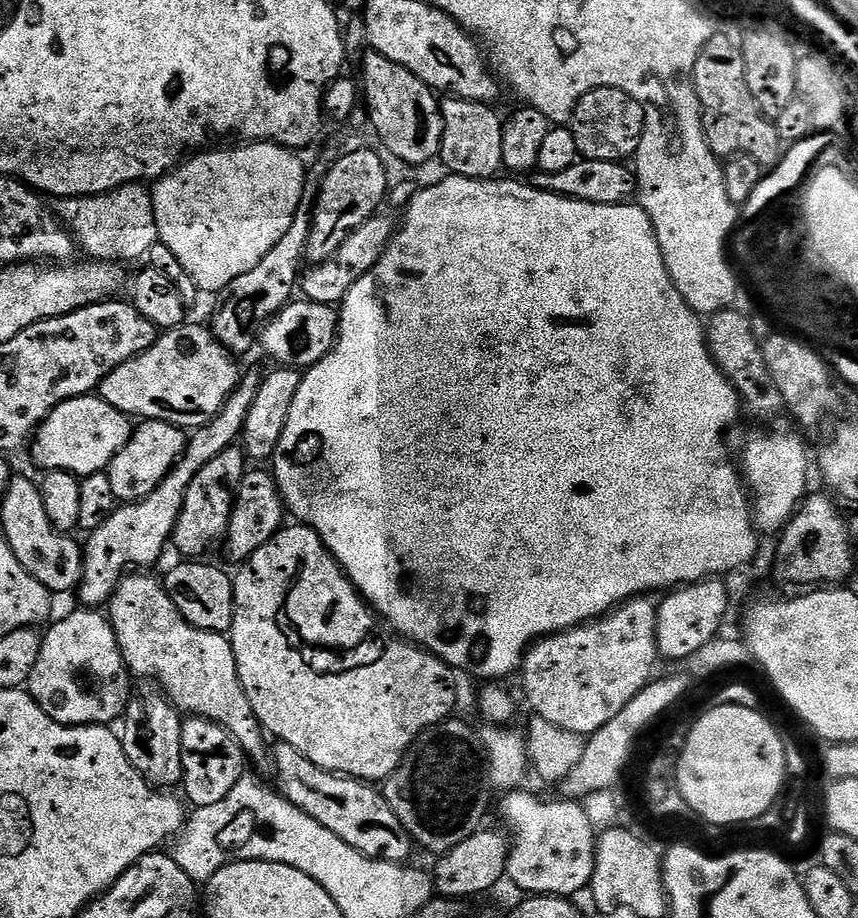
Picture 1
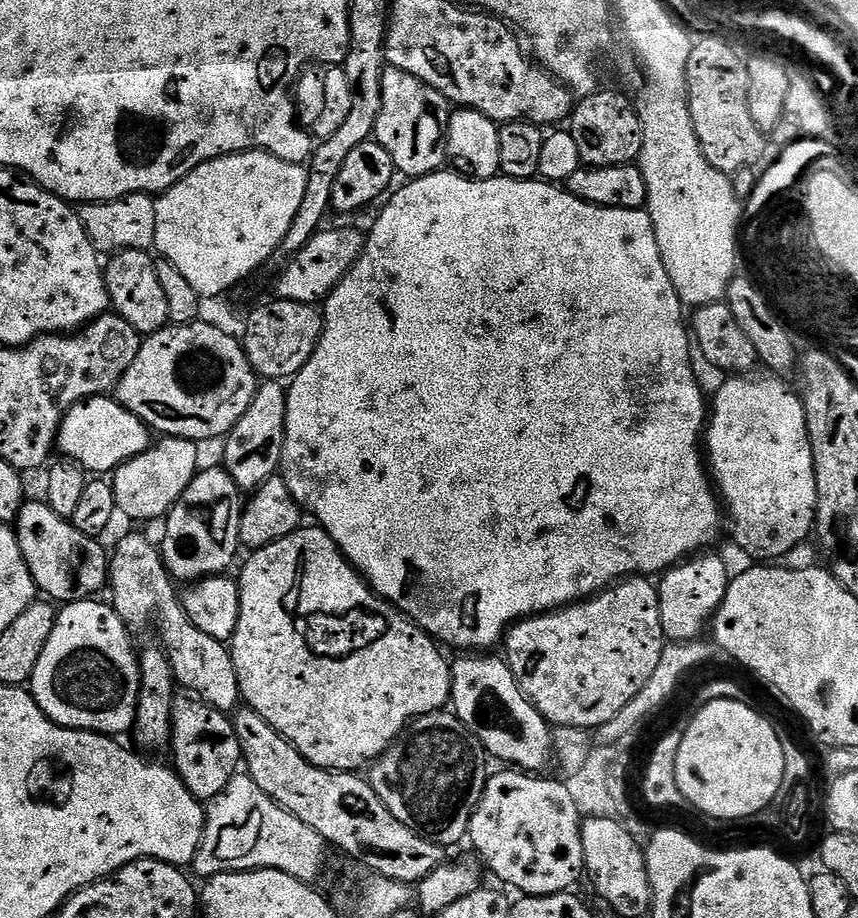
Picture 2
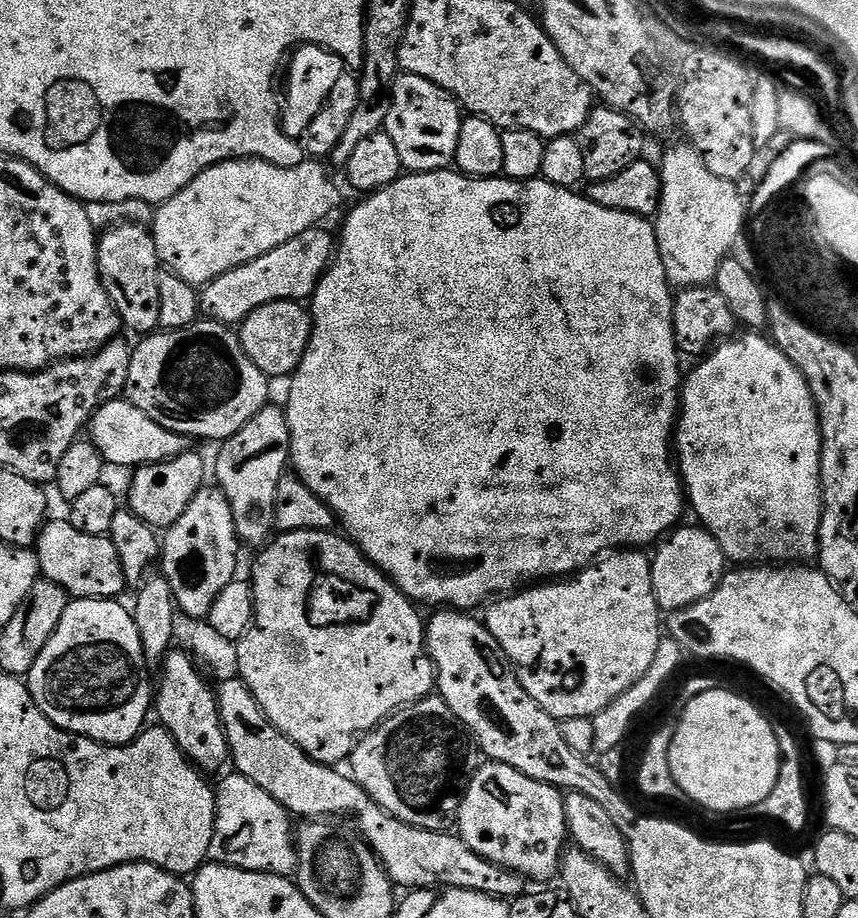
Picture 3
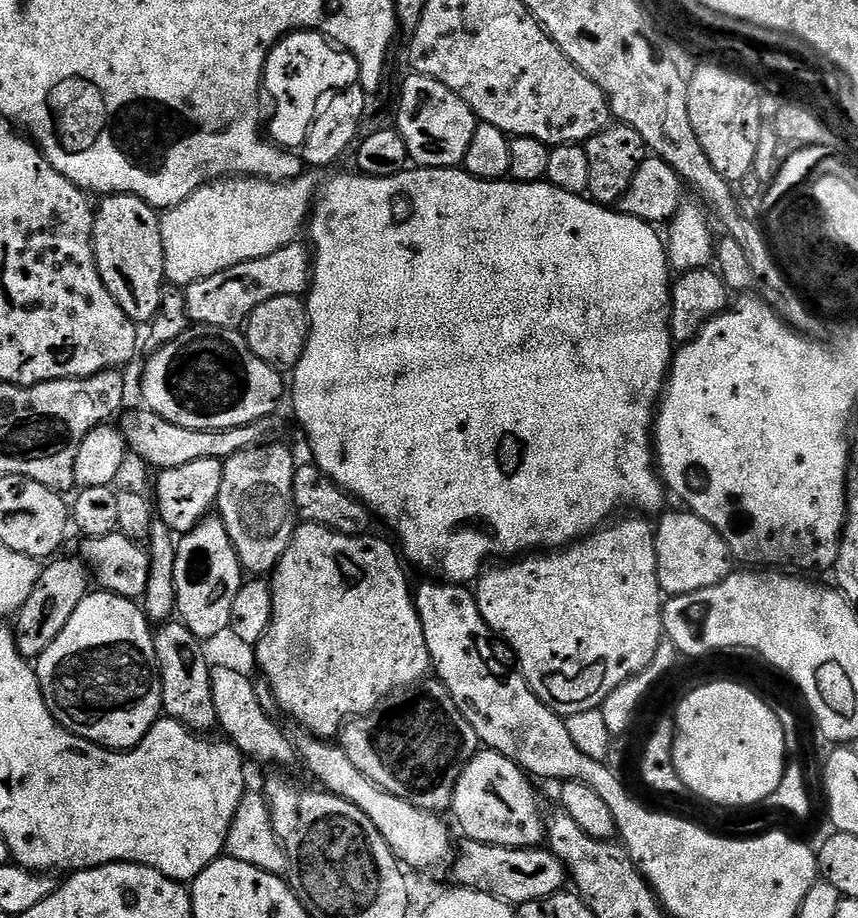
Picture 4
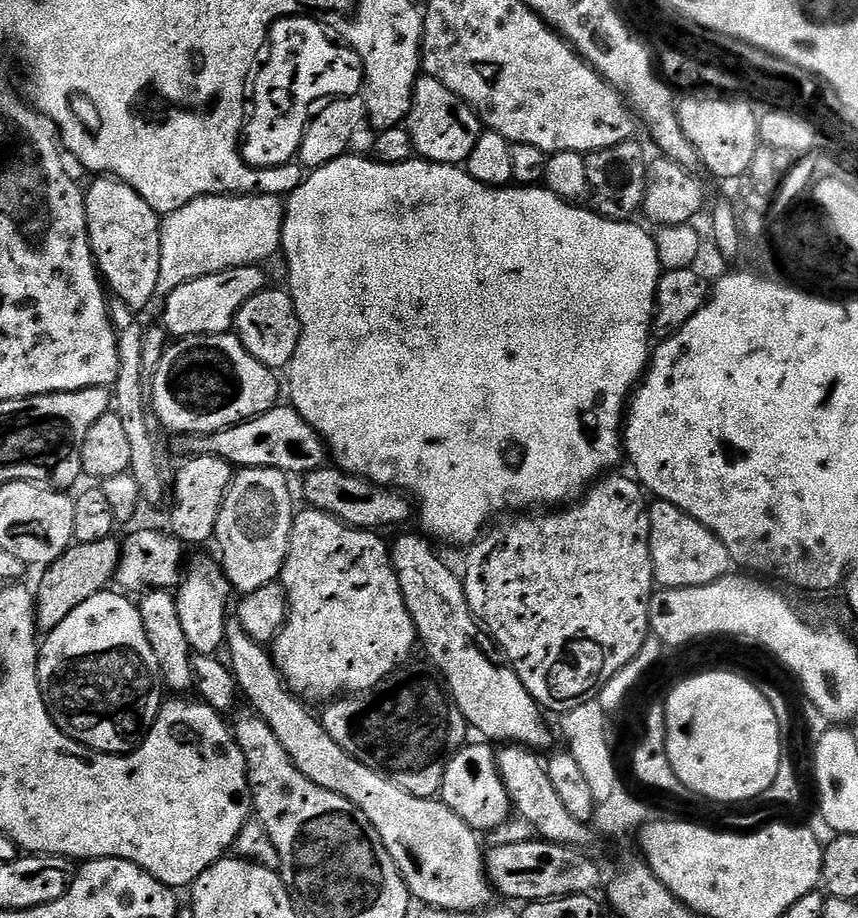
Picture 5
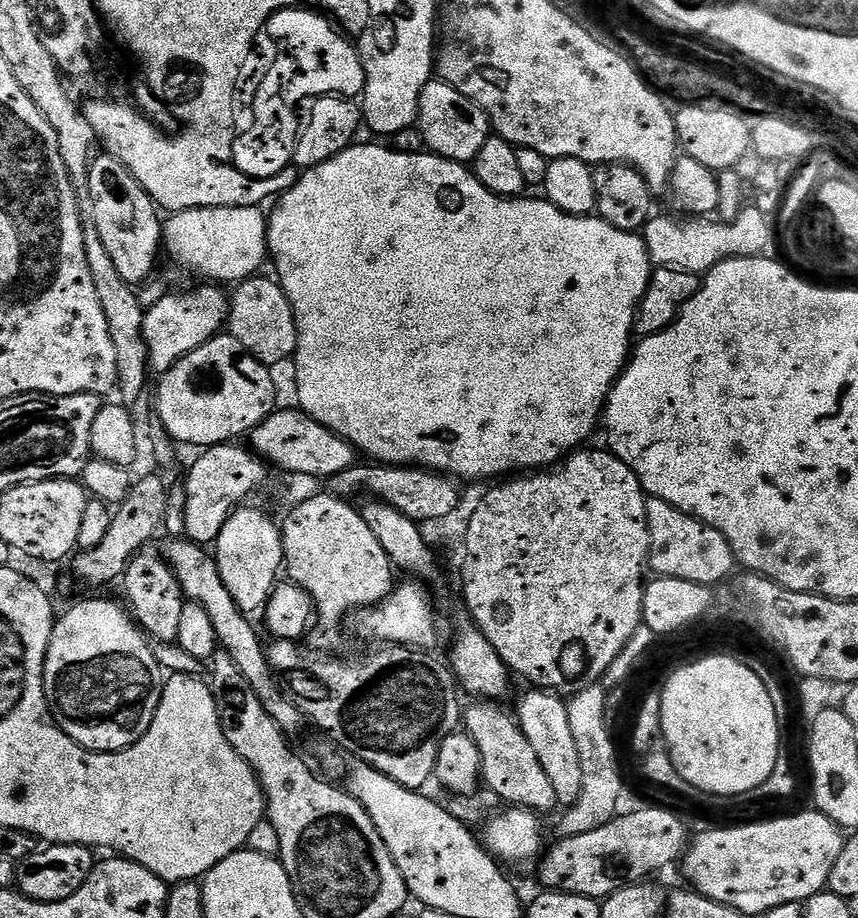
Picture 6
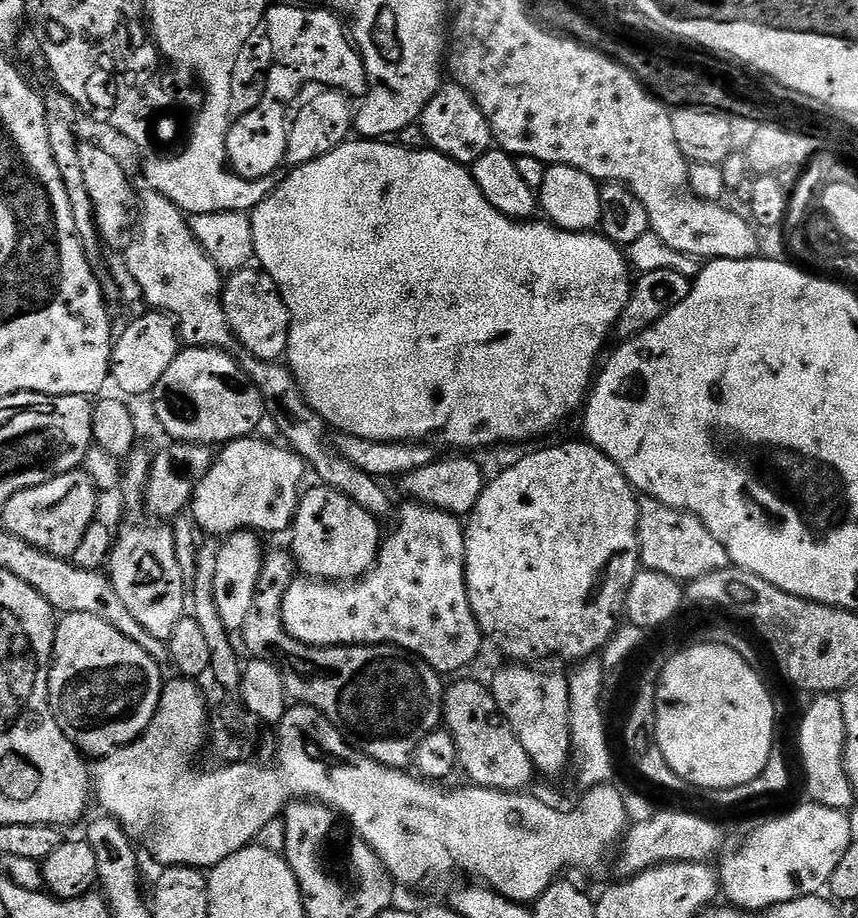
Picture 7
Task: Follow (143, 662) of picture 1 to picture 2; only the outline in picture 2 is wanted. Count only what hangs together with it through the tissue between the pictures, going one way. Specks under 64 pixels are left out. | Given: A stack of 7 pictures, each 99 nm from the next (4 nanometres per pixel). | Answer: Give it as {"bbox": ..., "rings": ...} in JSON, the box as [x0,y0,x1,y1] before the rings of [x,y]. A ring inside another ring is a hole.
{"bbox":[108,532,242,713],"rings":[[[140,532],[126,533],[117,542],[116,549],[111,549],[108,579],[110,592],[112,588],[110,603],[129,629],[144,628],[151,620],[156,623],[160,631],[159,643],[170,658],[177,685],[219,712],[231,713],[242,700],[232,653],[221,641],[210,638],[210,634],[202,634],[202,630],[190,622],[177,585],[164,564],[161,549],[157,545],[155,548]]]}

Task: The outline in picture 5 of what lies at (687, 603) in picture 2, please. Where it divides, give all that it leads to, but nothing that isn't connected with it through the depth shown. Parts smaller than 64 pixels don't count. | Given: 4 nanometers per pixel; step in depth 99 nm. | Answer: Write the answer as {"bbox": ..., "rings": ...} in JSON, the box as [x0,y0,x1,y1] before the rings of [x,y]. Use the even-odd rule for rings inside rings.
{"bbox":[650,500,734,588],"rings":[[[665,500],[651,501],[650,518],[650,558],[652,578],[660,588],[693,588],[706,586],[718,578],[729,575],[734,561],[726,546],[702,522],[686,514],[678,506]]]}

